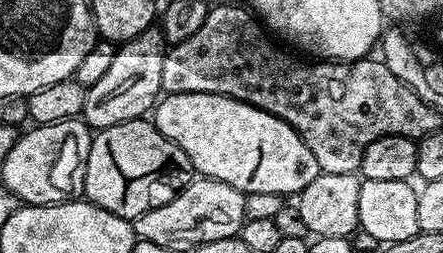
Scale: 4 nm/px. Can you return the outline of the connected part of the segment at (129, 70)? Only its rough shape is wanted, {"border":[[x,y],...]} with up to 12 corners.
{"border":[[155,26],[116,51],[82,119],[102,130],[152,111],[165,37]]}

